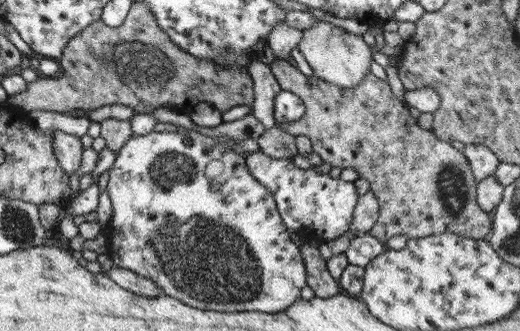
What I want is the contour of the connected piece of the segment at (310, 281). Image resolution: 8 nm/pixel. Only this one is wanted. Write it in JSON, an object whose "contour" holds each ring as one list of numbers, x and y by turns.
{"contour":[[300,244,306,266,307,284,314,290,315,297,329,298,339,295,338,281,327,270,326,260,319,249,311,244]]}

